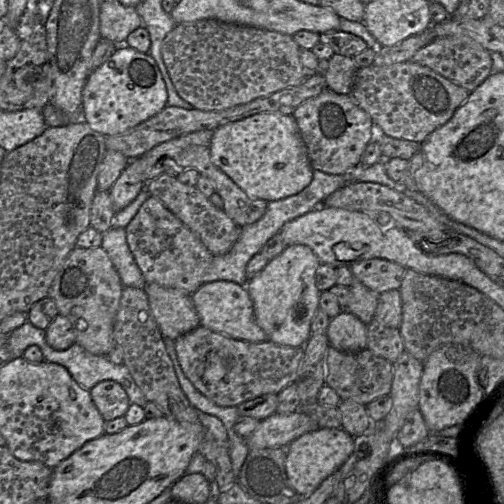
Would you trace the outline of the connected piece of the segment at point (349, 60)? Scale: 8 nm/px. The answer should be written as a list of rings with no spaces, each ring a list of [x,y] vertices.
[[[334,53],[324,75],[327,88],[338,94],[351,94],[357,69],[352,57]]]

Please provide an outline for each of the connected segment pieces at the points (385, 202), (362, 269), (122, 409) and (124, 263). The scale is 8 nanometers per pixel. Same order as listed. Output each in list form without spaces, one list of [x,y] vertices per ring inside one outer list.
[[[349,182],[334,191],[323,200],[326,207],[335,207],[350,211],[359,211],[366,214],[387,213],[394,223],[406,231],[447,231],[449,228],[434,218],[429,211],[406,196],[404,192],[397,191],[385,185],[373,182]]]
[[[381,258],[354,262],[350,270],[354,279],[377,293],[399,289],[405,273],[400,264]]]
[[[103,380],[90,390],[91,398],[105,421],[124,416],[131,404],[124,388],[114,380]]]
[[[112,227],[102,233],[101,248],[107,253],[124,287],[143,289],[146,280],[129,249],[124,228]]]

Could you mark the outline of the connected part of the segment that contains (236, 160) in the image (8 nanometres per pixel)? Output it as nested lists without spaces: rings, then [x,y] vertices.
[[[266,112],[220,126],[214,130],[209,151],[212,163],[251,200],[270,202],[293,196],[313,178],[314,169],[292,115]]]

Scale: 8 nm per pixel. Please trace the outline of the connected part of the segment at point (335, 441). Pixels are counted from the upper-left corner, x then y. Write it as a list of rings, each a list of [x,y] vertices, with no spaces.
[[[318,428],[306,432],[287,446],[285,470],[291,486],[300,497],[314,492],[331,474],[336,472],[354,450],[354,438],[343,428]]]

